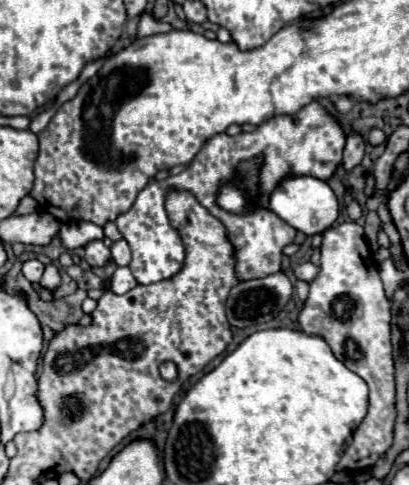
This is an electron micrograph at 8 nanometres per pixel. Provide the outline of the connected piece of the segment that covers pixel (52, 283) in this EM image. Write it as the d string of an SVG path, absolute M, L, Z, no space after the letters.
M47 264L47 266L45 266L45 272L43 272L43 278L41 278L41 284L43 284L45 288L49 288L49 290L55 290L55 288L59 286L59 282L61 282L61 278L59 278L57 266Z

